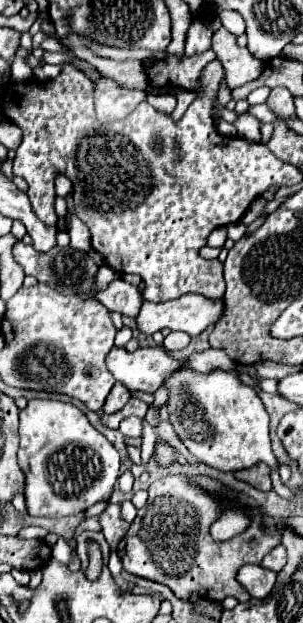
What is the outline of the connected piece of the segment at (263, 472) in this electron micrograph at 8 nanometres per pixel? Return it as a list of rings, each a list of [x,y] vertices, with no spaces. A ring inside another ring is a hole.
[[[259,462],[257,466],[249,468],[249,470],[243,470],[243,472],[235,472],[235,478],[237,480],[243,480],[247,484],[251,484],[253,488],[257,490],[263,490],[263,492],[269,492],[273,486],[271,486],[271,478],[269,478],[269,472],[271,468],[263,462]]]

